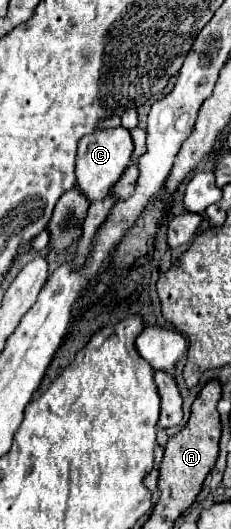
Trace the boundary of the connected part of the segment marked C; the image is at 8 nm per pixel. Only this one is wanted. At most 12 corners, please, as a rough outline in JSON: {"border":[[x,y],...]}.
{"border":[[126,128],[92,132],[78,142],[76,184],[104,200],[130,164]]}

